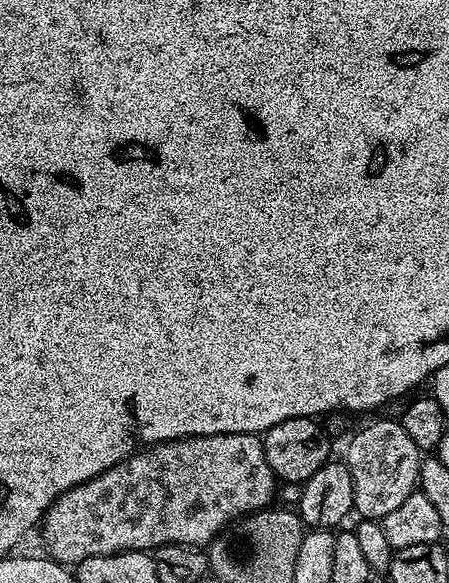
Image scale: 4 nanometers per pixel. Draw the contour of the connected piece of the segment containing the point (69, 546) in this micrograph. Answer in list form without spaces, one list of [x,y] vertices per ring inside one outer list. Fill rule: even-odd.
[[[242,432],[241,434],[213,434],[212,436],[190,436],[184,440],[166,440],[164,444],[153,444],[136,450],[124,458],[117,466],[97,474],[89,482],[78,484],[70,488],[68,492],[62,492],[52,502],[49,510],[41,521],[43,528],[43,544],[47,547],[46,555],[50,559],[58,560],[64,566],[78,566],[85,558],[97,558],[98,556],[112,556],[118,552],[147,552],[160,548],[163,544],[190,544],[192,546],[207,546],[211,541],[228,527],[236,518],[242,518],[266,508],[272,503],[275,496],[275,484],[277,478],[265,458],[262,439],[258,435]]]

